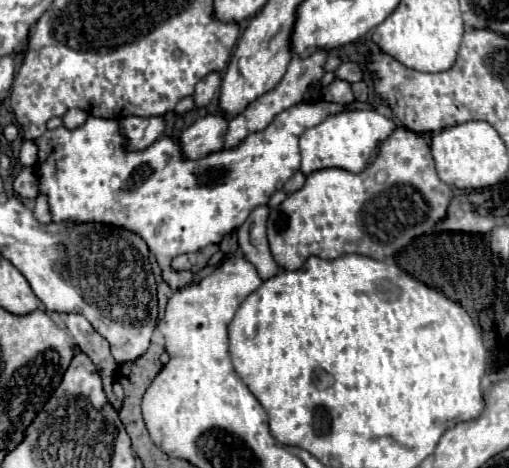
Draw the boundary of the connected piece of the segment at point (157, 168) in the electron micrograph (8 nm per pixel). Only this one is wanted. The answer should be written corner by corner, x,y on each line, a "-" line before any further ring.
325,99
317,101
301,101
279,115
261,131
249,133
237,147
221,149
217,153
209,153
201,159
187,159
179,147
179,141
173,137
159,137
143,151
129,151
127,139
119,129
117,119
99,119
89,115
83,125
77,129
57,127
47,129
41,137
35,139
39,147
35,173
39,183
39,195
45,195
49,201
49,211
55,223
73,221
73,223
103,223
113,227
123,227
127,231
137,233
155,255
163,281
173,289
181,289
191,283
193,273
189,271
173,271
171,261
183,253
195,253
211,243
221,243
221,239
239,229
249,217
251,209
259,205
267,205
269,197
279,191
287,179
299,171
299,137
309,127
319,125
327,117
349,111
353,105
339,105

